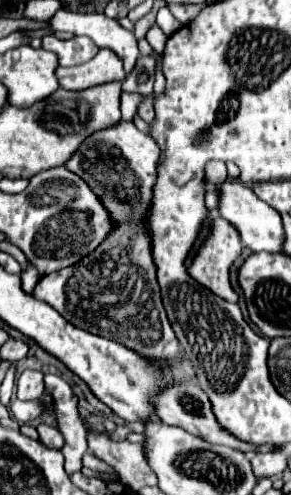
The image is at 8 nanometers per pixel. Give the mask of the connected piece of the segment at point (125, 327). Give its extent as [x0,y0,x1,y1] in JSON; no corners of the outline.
[36,121,182,363]

